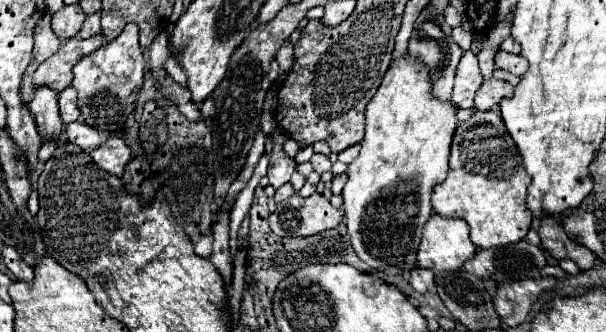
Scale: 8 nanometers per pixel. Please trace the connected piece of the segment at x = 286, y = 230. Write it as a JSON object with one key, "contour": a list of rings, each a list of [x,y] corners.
{"contour":[[[321,193],[311,197],[293,195],[269,215],[269,227],[279,237],[309,237],[335,229],[341,217],[341,209],[333,207]]]}

